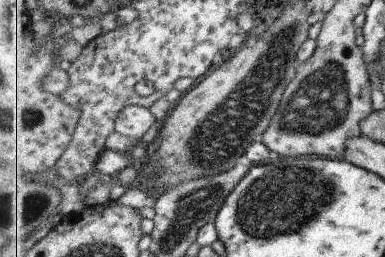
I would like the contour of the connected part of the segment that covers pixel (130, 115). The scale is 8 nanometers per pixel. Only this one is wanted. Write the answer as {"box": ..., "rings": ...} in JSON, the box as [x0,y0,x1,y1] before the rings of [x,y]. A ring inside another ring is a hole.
{"box":[115,105,158,140],"rings":[[[139,105],[128,106],[119,113],[115,131],[126,137],[139,140],[152,129],[152,125],[156,122],[158,120],[154,119],[149,108]]]}

